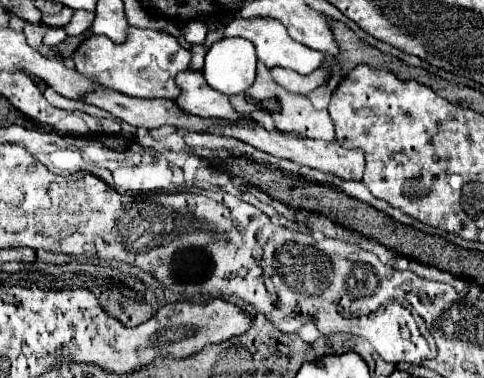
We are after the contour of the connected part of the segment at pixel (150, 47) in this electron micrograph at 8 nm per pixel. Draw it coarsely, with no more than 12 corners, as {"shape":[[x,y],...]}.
{"shape":[[166,31],[92,35],[78,73],[128,97],[176,99],[192,51]]}

